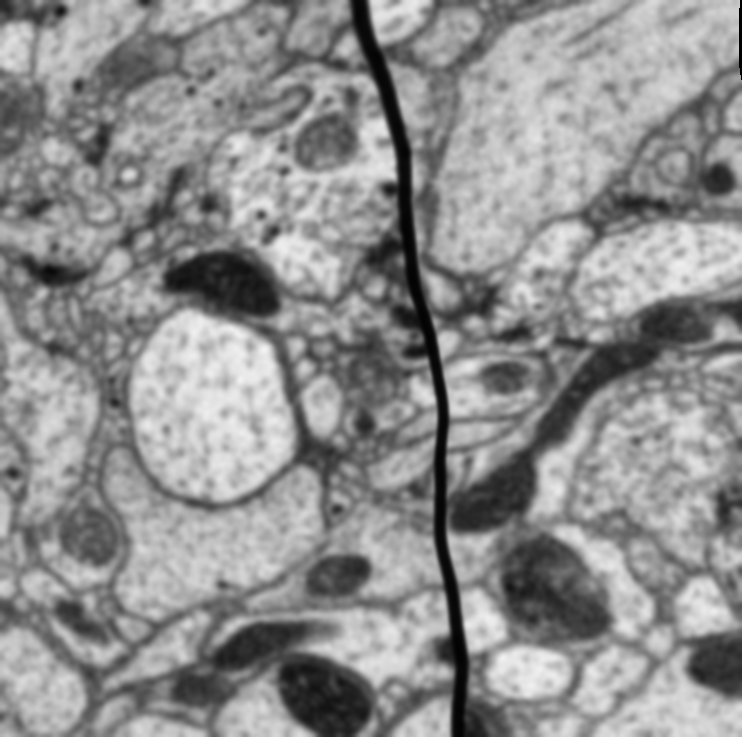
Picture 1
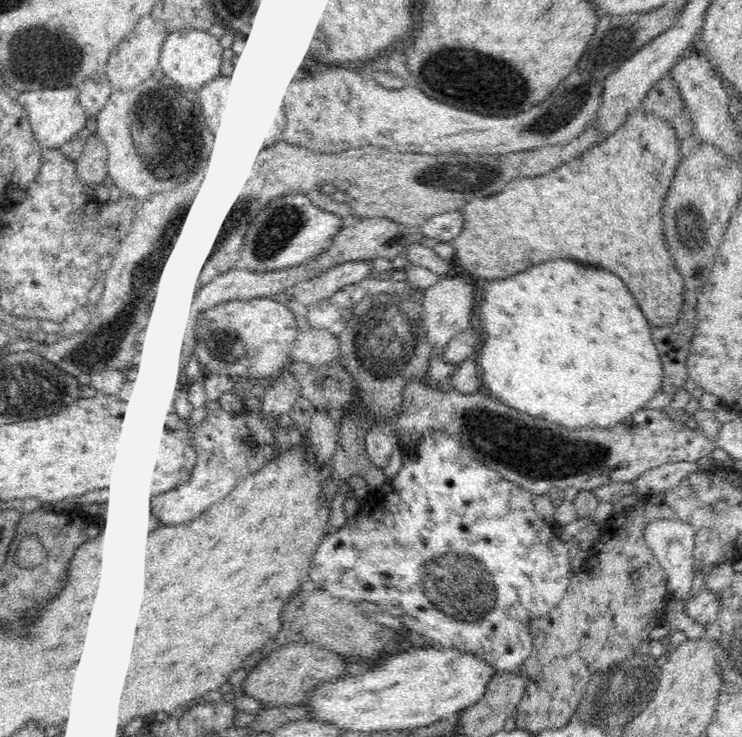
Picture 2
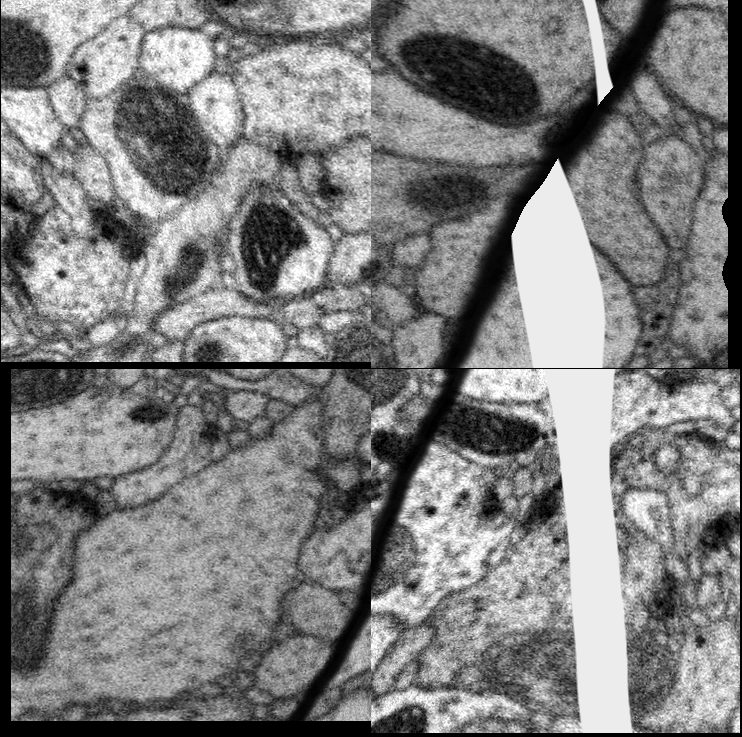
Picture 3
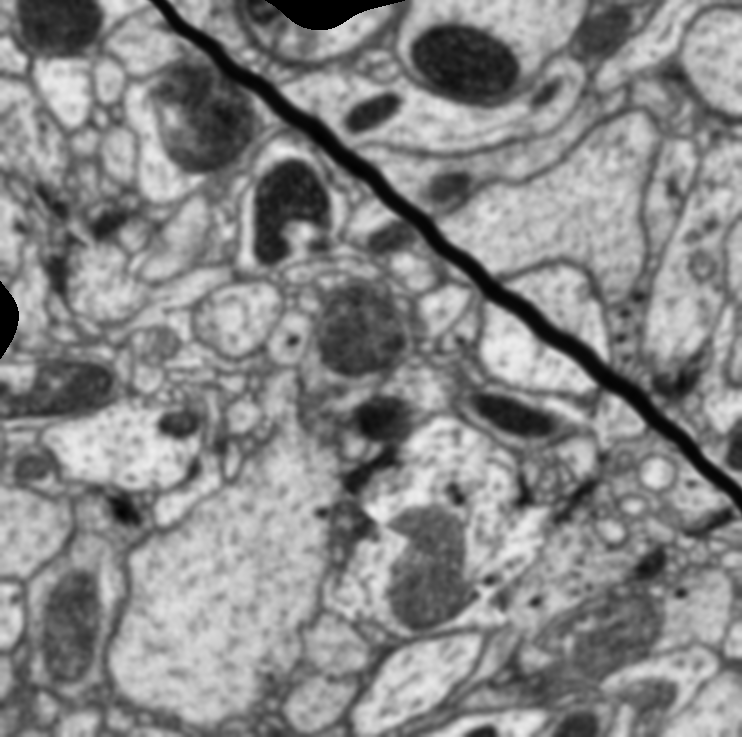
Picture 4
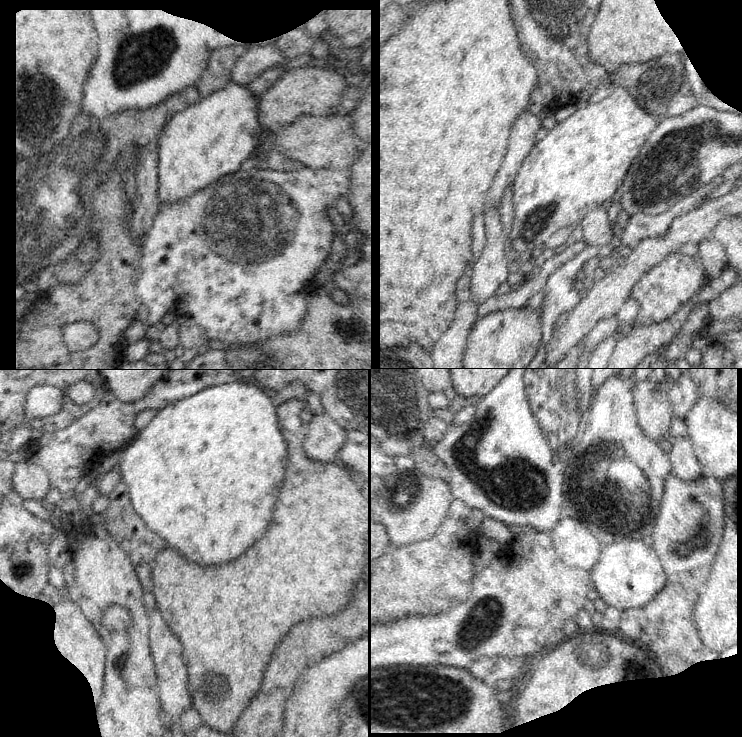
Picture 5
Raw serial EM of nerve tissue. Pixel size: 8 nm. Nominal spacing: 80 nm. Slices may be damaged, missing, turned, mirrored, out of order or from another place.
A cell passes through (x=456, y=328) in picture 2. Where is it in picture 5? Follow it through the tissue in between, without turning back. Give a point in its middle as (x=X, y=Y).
(x=325, y=434)

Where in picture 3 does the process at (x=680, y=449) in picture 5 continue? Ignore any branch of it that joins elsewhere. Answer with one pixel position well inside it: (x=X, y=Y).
(x=67, y=99)

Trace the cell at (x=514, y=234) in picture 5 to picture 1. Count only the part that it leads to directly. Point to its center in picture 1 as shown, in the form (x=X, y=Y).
(x=667, y=259)

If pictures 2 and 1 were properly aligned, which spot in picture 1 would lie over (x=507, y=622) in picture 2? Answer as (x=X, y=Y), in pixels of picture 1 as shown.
(x=284, y=114)

